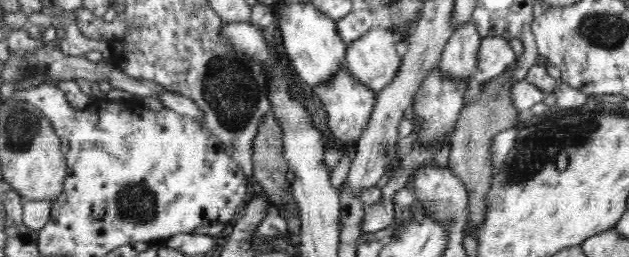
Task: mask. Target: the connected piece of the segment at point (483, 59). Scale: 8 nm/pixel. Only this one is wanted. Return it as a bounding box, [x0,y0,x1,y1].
[473,37,517,84]

